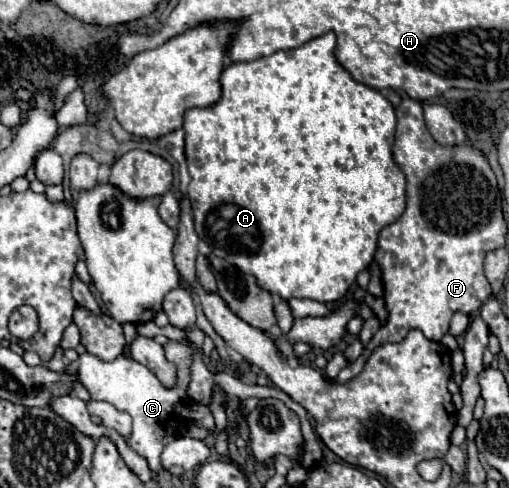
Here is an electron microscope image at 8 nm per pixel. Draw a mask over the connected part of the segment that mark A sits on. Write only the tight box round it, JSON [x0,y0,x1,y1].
[184,32,406,302]

